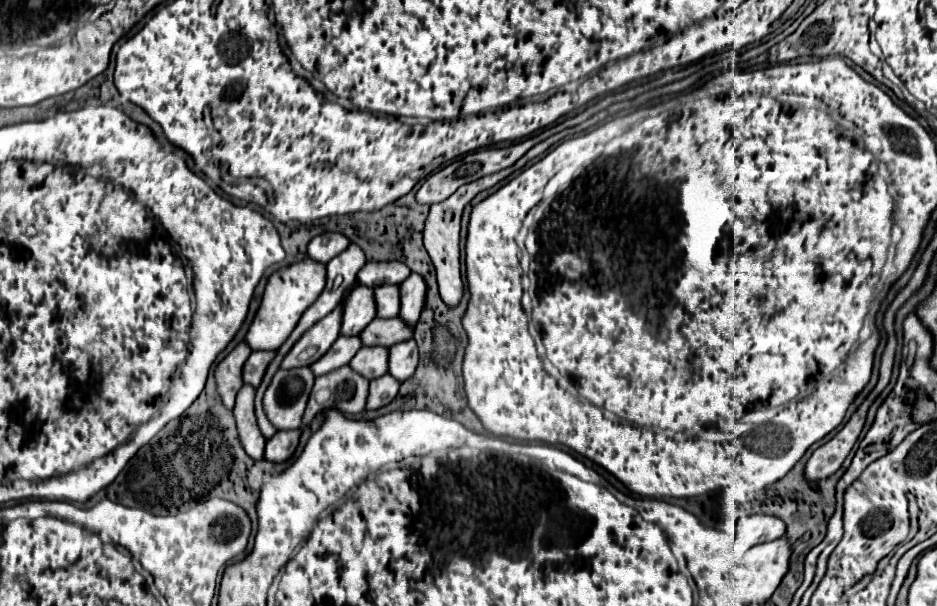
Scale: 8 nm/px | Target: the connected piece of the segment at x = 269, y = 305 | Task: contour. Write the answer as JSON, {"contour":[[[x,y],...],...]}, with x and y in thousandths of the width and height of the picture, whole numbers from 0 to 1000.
{"contour":[[[331,426],[292,449],[286,459],[277,508],[265,541],[265,551],[263,551],[265,571],[269,578],[297,578],[301,564],[309,554],[314,538],[318,535],[322,515],[342,488],[342,482],[346,479],[346,469],[348,469],[348,439]]]}

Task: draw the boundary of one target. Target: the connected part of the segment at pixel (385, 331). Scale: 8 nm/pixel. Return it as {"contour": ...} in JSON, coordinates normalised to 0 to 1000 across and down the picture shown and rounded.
{"contour":[[[399,525],[384,551],[386,571],[410,571],[410,574],[416,574],[423,564],[431,564],[435,558],[440,558],[440,545],[427,525],[416,528]]]}

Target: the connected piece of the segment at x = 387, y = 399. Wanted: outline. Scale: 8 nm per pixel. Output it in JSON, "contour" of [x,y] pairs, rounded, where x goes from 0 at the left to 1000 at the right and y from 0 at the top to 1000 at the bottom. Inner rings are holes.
{"contour":[[[410,617],[401,627],[397,627],[391,677],[403,677],[403,673],[416,667],[420,660],[420,653],[425,650],[425,640],[427,640],[425,627],[420,627],[416,617]]]}

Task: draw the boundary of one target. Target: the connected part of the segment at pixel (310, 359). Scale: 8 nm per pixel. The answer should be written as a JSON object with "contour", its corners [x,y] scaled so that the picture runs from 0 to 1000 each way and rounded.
{"contour":[[[361,505],[356,515],[352,515],[348,525],[344,525],[342,531],[337,531],[314,571],[312,578],[305,584],[305,591],[301,594],[299,607],[309,611],[309,607],[320,607],[320,604],[331,604],[335,601],[342,587],[346,587],[350,581],[350,574],[359,564],[359,558],[363,554],[363,512],[365,505]]]}

